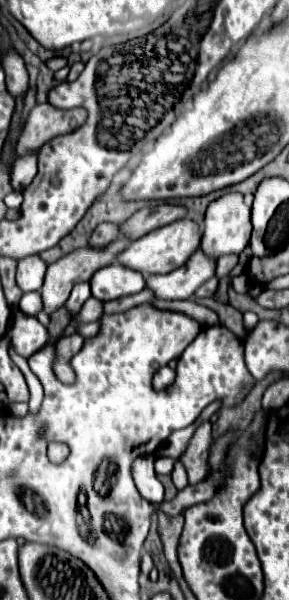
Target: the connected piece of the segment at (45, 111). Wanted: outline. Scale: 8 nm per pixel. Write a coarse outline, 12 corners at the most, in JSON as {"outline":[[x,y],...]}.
{"outline":[[36,105],[16,153],[38,151],[86,121],[84,109]]}

